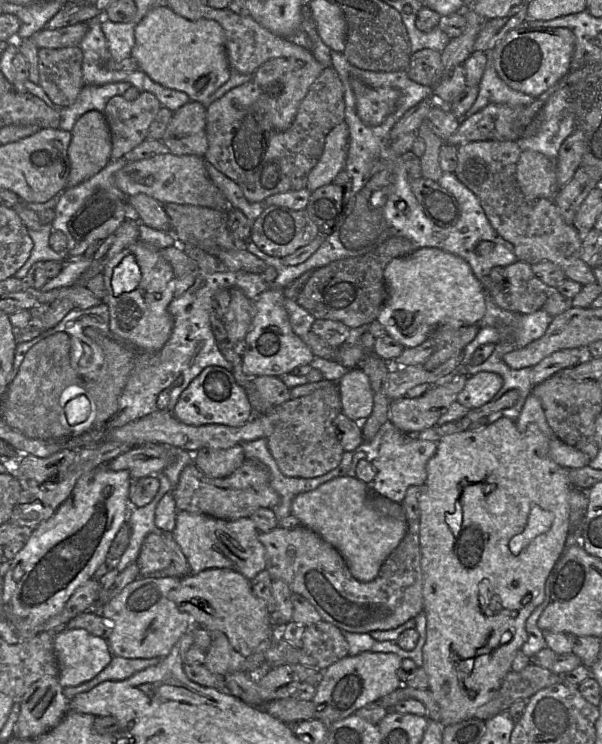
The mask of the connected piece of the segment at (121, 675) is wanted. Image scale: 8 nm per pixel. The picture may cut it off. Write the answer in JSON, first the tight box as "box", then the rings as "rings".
{"box":[63,655,162,701],"rings":[[[112,655],[111,662],[93,679],[75,687],[63,687],[65,697],[70,701],[77,694],[87,692],[106,680],[124,680],[150,666],[157,665],[162,658],[129,659]]]}

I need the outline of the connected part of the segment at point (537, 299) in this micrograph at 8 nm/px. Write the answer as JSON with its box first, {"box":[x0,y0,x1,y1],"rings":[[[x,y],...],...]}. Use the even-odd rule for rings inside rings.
{"box":[488,260,550,314],"rings":[[[519,260],[504,267],[502,281],[488,295],[504,310],[531,314],[543,308],[550,291],[534,274],[531,264]]]}

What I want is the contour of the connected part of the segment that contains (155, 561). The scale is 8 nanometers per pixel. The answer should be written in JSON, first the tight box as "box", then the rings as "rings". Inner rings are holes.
{"box":[136,529,171,576],"rings":[[[156,529],[145,537],[136,559],[140,576],[152,575],[171,565],[170,555],[163,540],[163,533],[165,532]]]}

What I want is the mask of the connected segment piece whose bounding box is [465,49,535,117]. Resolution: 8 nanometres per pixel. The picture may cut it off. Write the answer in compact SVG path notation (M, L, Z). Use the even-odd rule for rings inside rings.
M484 51L487 61L479 83L478 96L467 111L465 117L471 116L488 104L529 105L534 97L510 88L497 74L494 66L494 51Z

